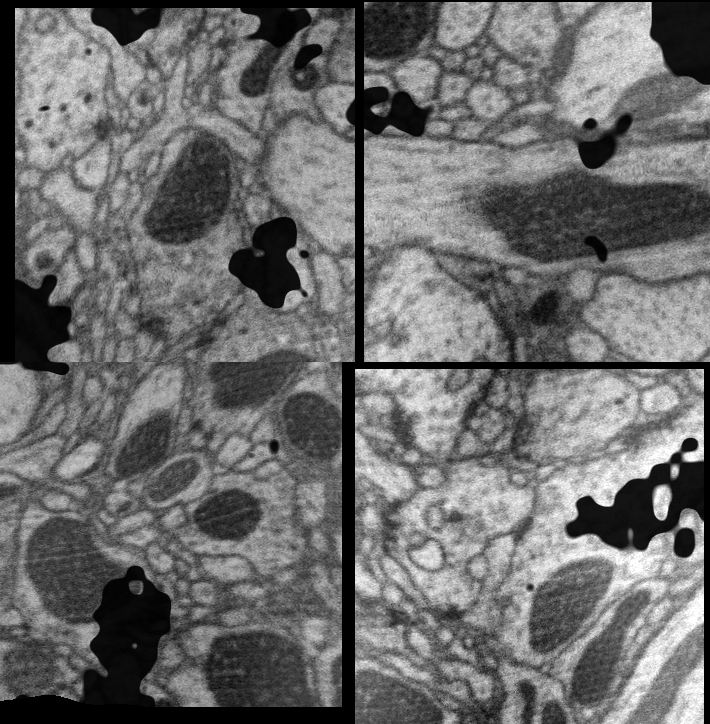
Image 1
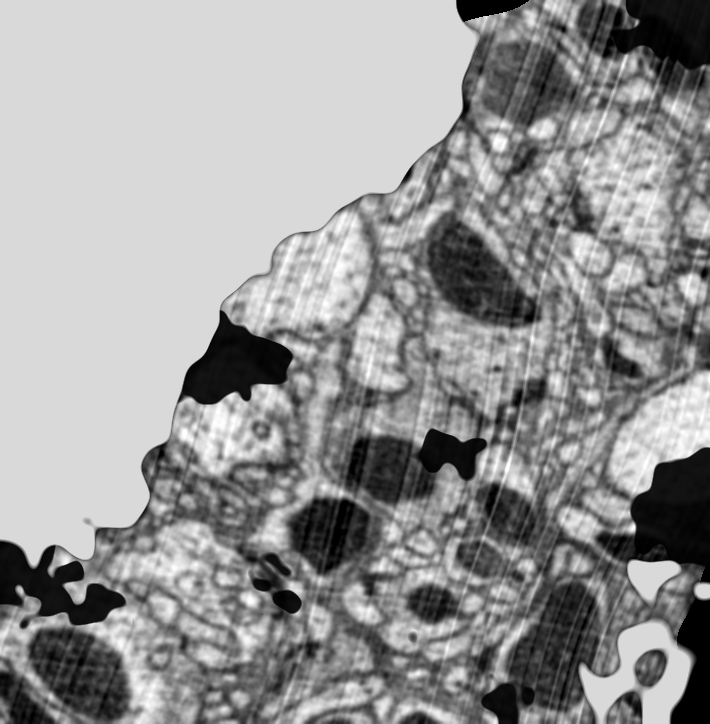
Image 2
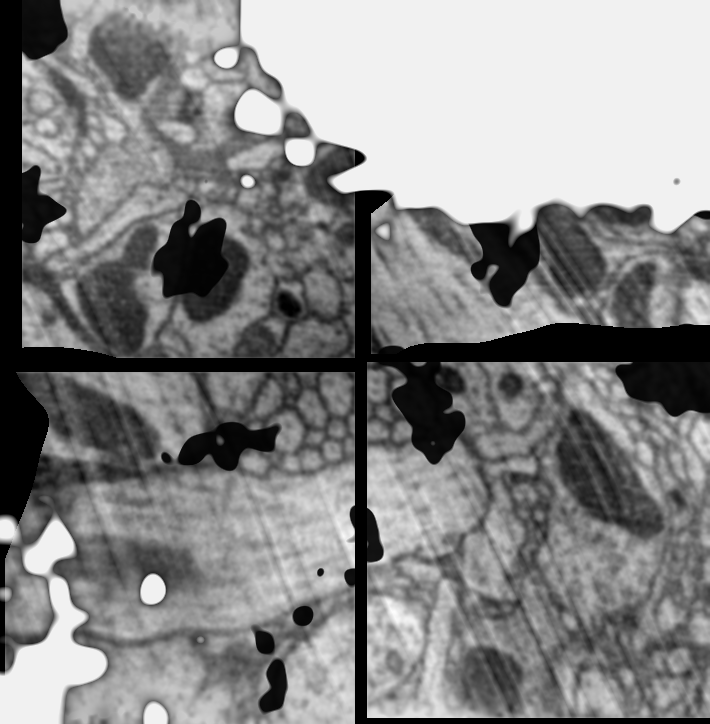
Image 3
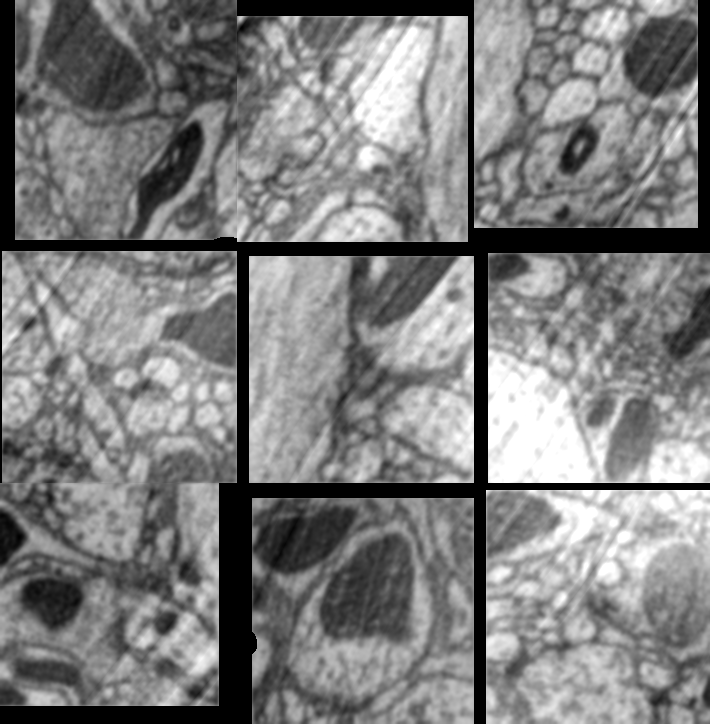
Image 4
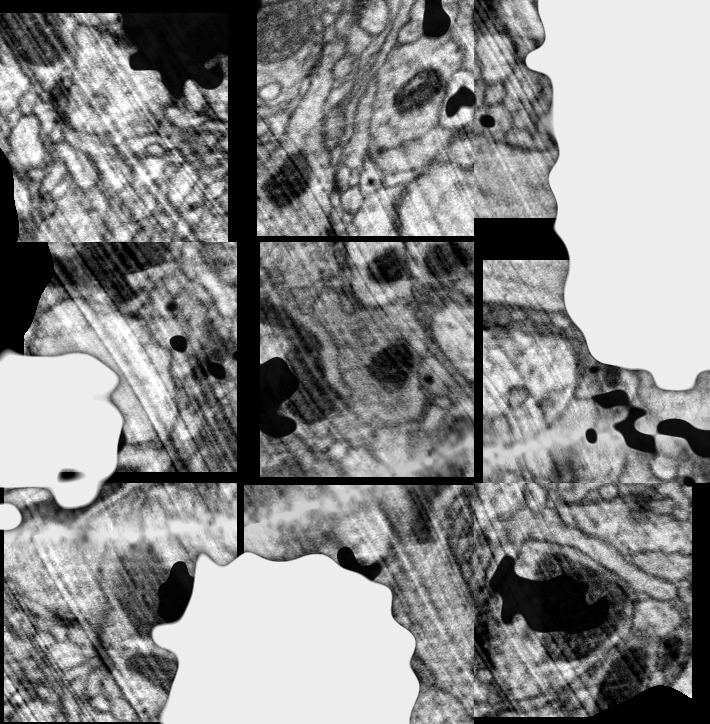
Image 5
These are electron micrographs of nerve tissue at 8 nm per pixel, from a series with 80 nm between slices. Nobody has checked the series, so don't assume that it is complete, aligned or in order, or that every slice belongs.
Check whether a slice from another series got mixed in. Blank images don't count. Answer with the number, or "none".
none

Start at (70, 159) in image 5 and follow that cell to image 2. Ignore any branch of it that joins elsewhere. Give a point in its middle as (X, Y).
(629, 271)

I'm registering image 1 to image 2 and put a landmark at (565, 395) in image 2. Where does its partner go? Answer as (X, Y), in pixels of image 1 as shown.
(124, 333)

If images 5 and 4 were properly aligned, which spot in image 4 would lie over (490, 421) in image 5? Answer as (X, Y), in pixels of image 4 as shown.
(48, 498)

